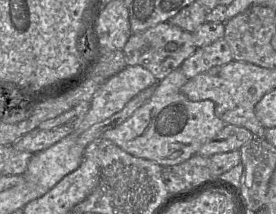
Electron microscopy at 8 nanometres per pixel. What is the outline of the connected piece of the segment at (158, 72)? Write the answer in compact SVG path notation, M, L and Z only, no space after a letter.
M169 22L160 23L143 32L130 36L123 48L127 66L139 65L149 70L154 77L163 80L173 70L180 68L181 64L191 56L196 46L192 33L189 33Z

